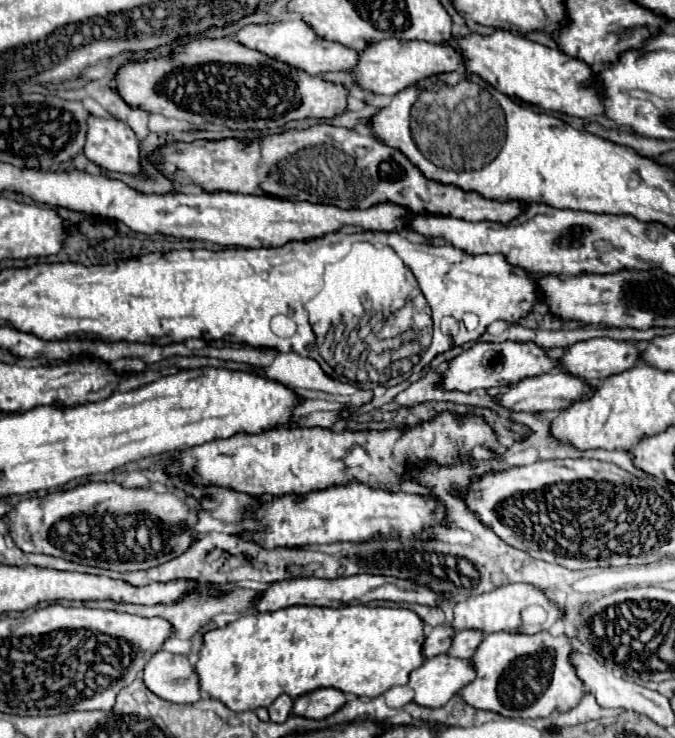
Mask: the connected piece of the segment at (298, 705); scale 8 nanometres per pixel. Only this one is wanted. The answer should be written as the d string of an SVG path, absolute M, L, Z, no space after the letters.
M317 688L313 692L307 692L295 698L293 714L303 716L303 718L321 720L325 716L331 716L343 704L345 704L345 694L339 692L337 688Z

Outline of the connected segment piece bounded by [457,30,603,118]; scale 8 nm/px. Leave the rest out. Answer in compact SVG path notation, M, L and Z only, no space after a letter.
M495 30L489 36L467 34L459 38L457 52L463 58L467 72L475 72L509 98L517 96L519 100L535 104L543 110L565 112L577 118L603 114L599 90L591 82L593 70L585 62L571 58L557 48L541 46L507 30Z

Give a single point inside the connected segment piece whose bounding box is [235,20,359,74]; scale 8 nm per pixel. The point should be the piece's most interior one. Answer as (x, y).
(291, 41)

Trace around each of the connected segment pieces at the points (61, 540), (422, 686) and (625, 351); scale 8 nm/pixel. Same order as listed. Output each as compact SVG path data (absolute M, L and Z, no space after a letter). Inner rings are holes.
M87 482L87 484L79 484L73 490L55 490L43 498L29 498L29 500L21 500L19 504L15 504L15 508L7 514L9 520L9 534L13 536L15 544L23 550L23 552L39 552L39 554L49 554L49 556L57 556L57 558L65 558L77 564L85 564L85 566L95 566L95 568L105 568L105 570L115 570L115 572L137 572L137 570L147 570L147 568L155 568L159 564L165 564L167 560L175 560L175 556L181 556L183 552L187 552L187 548L191 548L191 544L195 544L197 540L197 532L195 532L195 524L199 522L199 500L189 500L189 498L179 498L173 492L163 492L157 494L151 488L125 488L117 482ZM65 518L65 532L57 532L57 524Z
M439 654L427 658L417 670L411 672L409 686L415 690L413 702L429 708L441 708L471 680L475 680L475 668L471 668L471 660Z
M593 338L569 346L561 356L561 368L587 382L593 382L633 368L639 362L639 356L641 350L635 342Z

